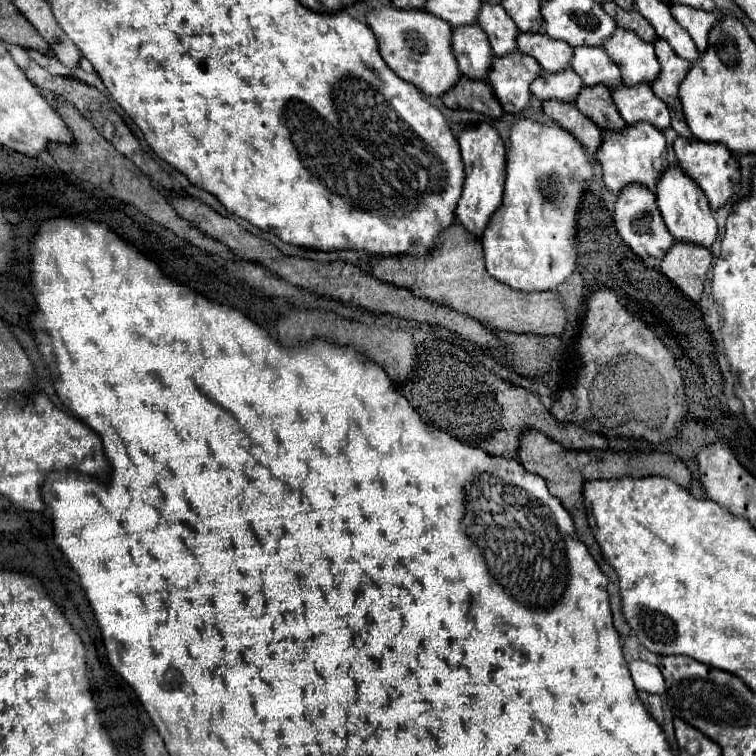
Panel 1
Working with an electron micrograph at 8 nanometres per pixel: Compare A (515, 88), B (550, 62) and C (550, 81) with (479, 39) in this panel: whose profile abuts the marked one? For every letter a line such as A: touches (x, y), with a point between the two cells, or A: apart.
A: touches (489, 67)
B: apart
C: apart

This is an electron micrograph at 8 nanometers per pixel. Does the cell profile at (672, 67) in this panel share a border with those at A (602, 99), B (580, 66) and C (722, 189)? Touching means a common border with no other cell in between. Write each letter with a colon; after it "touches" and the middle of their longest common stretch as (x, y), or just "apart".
A: apart
B: apart
C: touches (683, 136)

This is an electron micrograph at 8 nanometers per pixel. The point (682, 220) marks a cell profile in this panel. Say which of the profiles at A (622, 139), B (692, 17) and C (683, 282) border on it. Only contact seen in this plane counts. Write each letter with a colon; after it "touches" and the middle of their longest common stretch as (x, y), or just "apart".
A: touches (659, 178)
B: apart
C: touches (693, 244)

